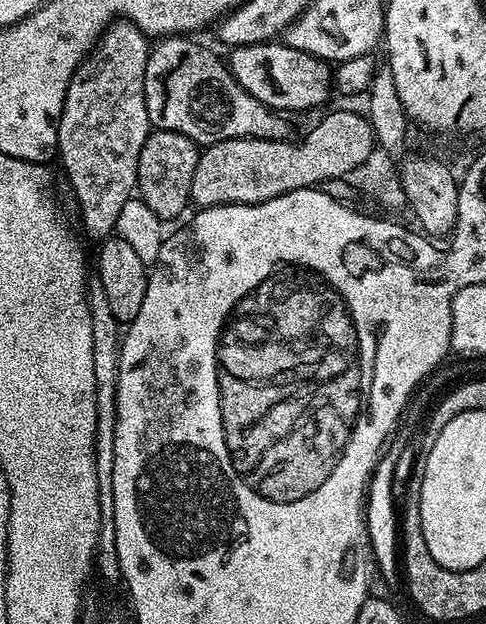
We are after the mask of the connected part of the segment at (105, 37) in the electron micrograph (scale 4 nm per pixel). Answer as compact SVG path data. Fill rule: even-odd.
M126 19L116 20L108 25L106 32L96 41L66 89L58 123L56 152L79 203L83 227L95 243L101 243L114 234L117 216L136 190L139 153L152 128L144 93L145 67L150 50L147 35L135 24Z

